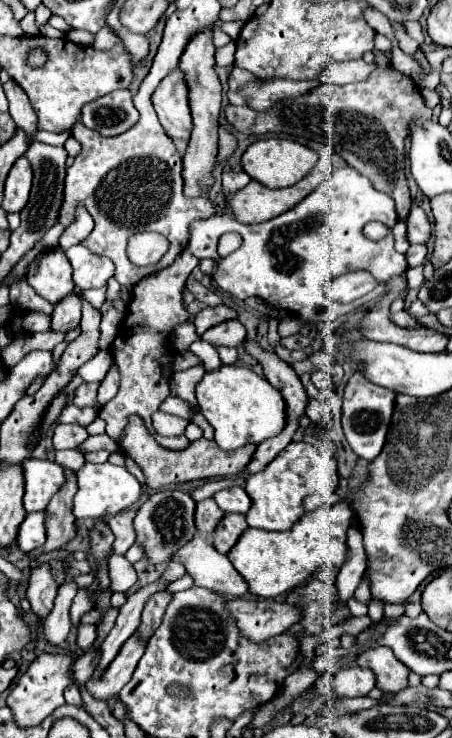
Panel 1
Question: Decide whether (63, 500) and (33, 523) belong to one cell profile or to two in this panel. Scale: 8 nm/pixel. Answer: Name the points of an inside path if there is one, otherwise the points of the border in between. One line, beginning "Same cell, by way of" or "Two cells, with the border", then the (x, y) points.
Two cells, with the border (27, 553), (34, 550), (34, 548), (41, 546), (45, 542), (45, 519), (47, 518), (46, 511)

